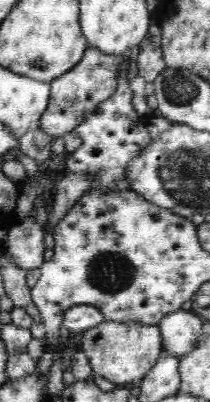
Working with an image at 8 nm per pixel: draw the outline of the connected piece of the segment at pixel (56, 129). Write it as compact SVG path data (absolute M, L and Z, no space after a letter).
M89 47L75 67L61 75L60 78L49 82L49 86L52 87L49 105L36 127L54 137L73 132L73 129L89 113L97 109L99 103L107 101L115 93L117 83L119 83L117 69L125 59L129 59L129 56L129 52L119 55L105 54L99 48Z

